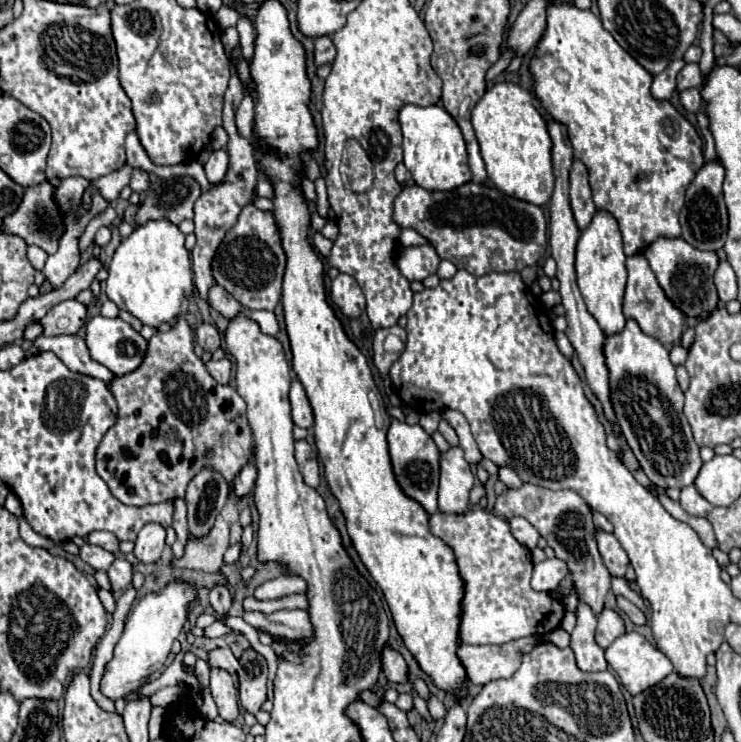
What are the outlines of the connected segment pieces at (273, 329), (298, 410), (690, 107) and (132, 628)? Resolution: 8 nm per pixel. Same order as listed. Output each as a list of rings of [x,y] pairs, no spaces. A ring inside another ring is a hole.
[[[255,311],[255,323],[259,325],[259,329],[265,335],[275,335],[279,331],[277,319],[275,319],[275,315],[271,311]]]
[[[293,379],[291,381],[291,393],[289,393],[289,399],[291,399],[291,411],[293,411],[293,423],[297,427],[305,427],[309,429],[313,425],[313,411],[311,411],[311,405],[309,405],[309,399],[305,395],[305,389],[303,385]]]
[[[687,89],[687,91],[683,91],[679,97],[681,97],[683,107],[685,107],[689,113],[697,113],[697,111],[701,109],[701,105],[703,105],[703,97],[701,97],[699,89]]]
[[[173,579],[163,589],[147,593],[135,603],[133,613],[125,621],[125,631],[115,647],[113,659],[105,667],[107,673],[101,679],[101,691],[109,699],[117,701],[119,697],[127,697],[135,693],[151,673],[163,667],[163,663],[167,661],[167,655],[171,653],[173,641],[179,637],[193,609],[193,603],[197,601],[197,591],[199,589],[193,583],[183,579]]]

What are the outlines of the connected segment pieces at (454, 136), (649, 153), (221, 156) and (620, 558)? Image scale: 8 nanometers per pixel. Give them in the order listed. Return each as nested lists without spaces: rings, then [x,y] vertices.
[[[405,105],[399,111],[399,123],[403,131],[403,163],[419,187],[427,191],[451,191],[473,179],[463,133],[441,105]]]
[[[553,5],[553,7],[547,9],[547,29],[545,29],[545,35],[539,41],[535,57],[531,59],[531,73],[533,73],[533,79],[535,79],[535,93],[537,93],[539,101],[541,101],[541,105],[545,107],[547,115],[551,119],[567,125],[569,139],[571,139],[571,145],[573,145],[573,155],[575,155],[575,159],[581,159],[589,169],[589,183],[591,183],[591,189],[593,189],[593,201],[595,201],[597,209],[607,209],[617,219],[621,235],[623,235],[625,255],[641,253],[651,241],[655,241],[655,237],[659,237],[659,233],[663,233],[663,237],[679,237],[681,229],[679,229],[677,217],[679,217],[679,211],[681,211],[683,201],[685,201],[685,191],[687,191],[687,185],[691,183],[691,177],[695,177],[695,173],[703,167],[705,159],[703,159],[703,151],[701,151],[701,137],[695,131],[695,127],[671,105],[671,101],[657,101],[651,95],[651,81],[653,81],[651,73],[647,69],[643,69],[611,37],[609,31],[603,29],[599,17],[595,17],[589,9],[581,11],[581,9],[573,7],[573,5]]]
[[[221,149],[221,151],[213,151],[209,161],[205,163],[205,173],[207,173],[207,179],[211,183],[219,183],[223,179],[223,173],[227,171],[227,153]]]
[[[597,529],[597,545],[599,545],[599,553],[601,553],[609,573],[613,577],[625,577],[627,567],[629,567],[629,557],[627,557],[625,549],[621,547],[621,543],[611,533],[603,533]]]

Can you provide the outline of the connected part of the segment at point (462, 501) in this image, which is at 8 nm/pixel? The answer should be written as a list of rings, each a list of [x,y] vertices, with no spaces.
[[[451,447],[441,455],[441,483],[439,483],[439,511],[465,513],[469,507],[469,491],[473,487],[471,465],[465,461],[459,447]]]

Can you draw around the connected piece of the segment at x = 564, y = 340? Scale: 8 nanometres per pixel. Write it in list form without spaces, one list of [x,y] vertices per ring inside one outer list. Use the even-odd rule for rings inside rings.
[[[555,332],[555,342],[558,349],[563,353],[566,357],[572,360],[574,355],[574,348],[571,345],[568,337],[564,332]]]

